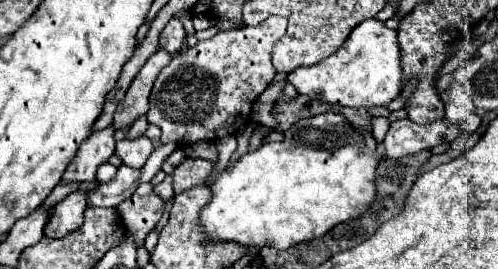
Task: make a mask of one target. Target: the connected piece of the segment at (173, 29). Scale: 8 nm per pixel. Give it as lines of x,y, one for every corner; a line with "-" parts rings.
172,17
170,23
164,27
164,31
160,33
160,49
174,55
176,51
180,51
184,37
186,37
186,31
182,27
182,21
178,17

